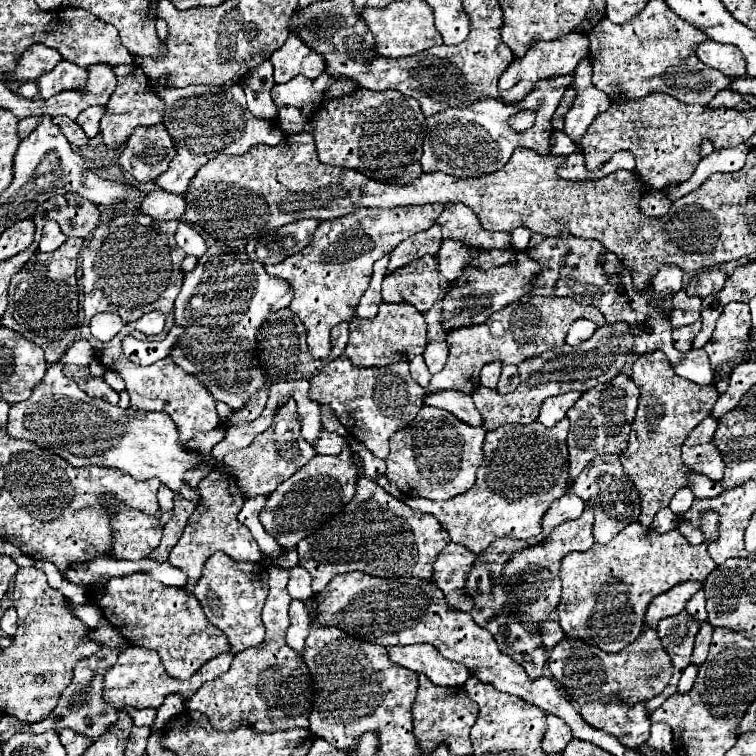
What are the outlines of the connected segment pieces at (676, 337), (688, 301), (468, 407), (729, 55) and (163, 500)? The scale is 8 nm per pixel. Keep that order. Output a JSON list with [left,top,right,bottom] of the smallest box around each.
[[673,322,701,352],[673,290,701,310],[425,390,483,426],[697,40,747,78],[157,486,173,510]]

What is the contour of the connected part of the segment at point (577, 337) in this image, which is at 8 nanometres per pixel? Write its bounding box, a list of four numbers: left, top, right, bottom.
[567,318,597,346]

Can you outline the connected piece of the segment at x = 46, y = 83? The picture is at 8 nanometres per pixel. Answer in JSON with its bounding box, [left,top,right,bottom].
[39,60,87,98]

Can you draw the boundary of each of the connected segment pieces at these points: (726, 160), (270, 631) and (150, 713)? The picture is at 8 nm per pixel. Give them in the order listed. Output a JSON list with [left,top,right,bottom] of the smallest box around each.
[[663,144,751,200],[187,566,313,734],[123,706,155,726]]

